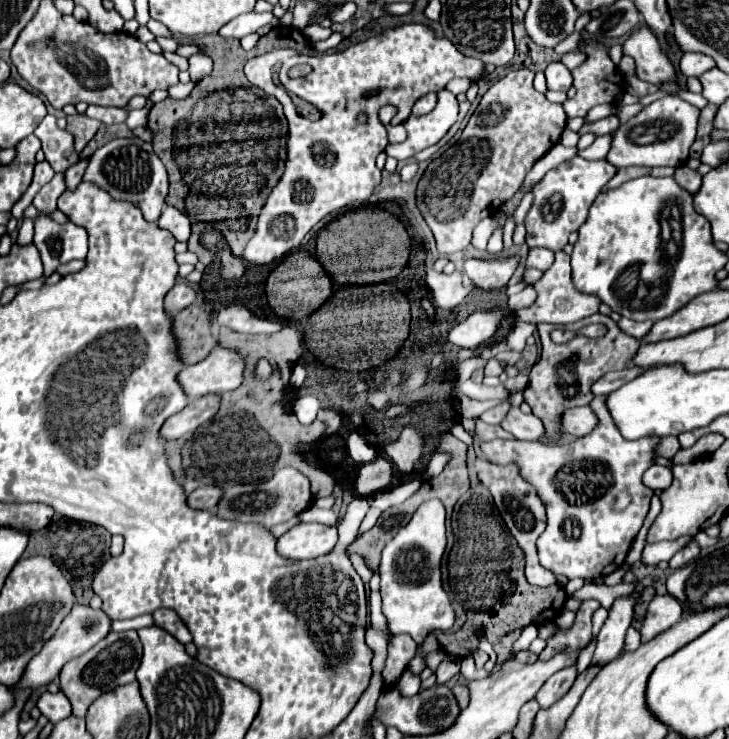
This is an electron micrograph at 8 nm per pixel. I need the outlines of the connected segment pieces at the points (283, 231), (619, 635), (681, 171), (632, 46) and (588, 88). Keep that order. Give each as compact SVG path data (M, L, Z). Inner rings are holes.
M401 24L344 51L314 57L287 50L279 72L285 88L275 86L271 80L271 66L275 62L279 62L279 50L251 58L245 64L249 82L275 96L283 104L289 122L285 174L269 194L259 214L257 232L245 246L243 258L253 264L269 264L283 258L301 244L319 220L329 214L341 214L353 202L365 202L371 196L373 188L381 182L381 170L375 166L375 158L387 146L387 130L379 120L383 106L391 104L397 108L393 122L399 124L409 118L417 98L443 90L453 78L479 78L483 70L481 60L463 56L447 38L435 38L431 28L423 24ZM355 84L359 84L359 104L353 104ZM287 90L311 102L321 112L321 118L313 122L299 116ZM357 112L367 112L369 120L359 124L355 120Z
M631 592L627 596L619 596L613 606L609 608L609 618L603 624L601 632L597 634L597 648L593 656L593 664L609 664L617 658L621 652L621 646L625 642L625 632L633 618L633 606L639 598L639 592Z
M679 166L679 168L675 170L673 178L675 178L675 182L677 182L681 188L685 188L685 190L691 192L691 194L693 194L695 190L699 190L699 186L701 186L701 174L695 172L695 170L691 170L689 166Z
M647 26L631 30L623 42L623 56L631 56L637 64L637 76L651 84L663 84L675 80L675 68L661 50L655 34Z
M589 42L583 46L589 60L575 68L575 96L563 102L569 118L585 118L587 110L597 104L611 104L617 94L623 92L623 78L611 62L607 48Z

